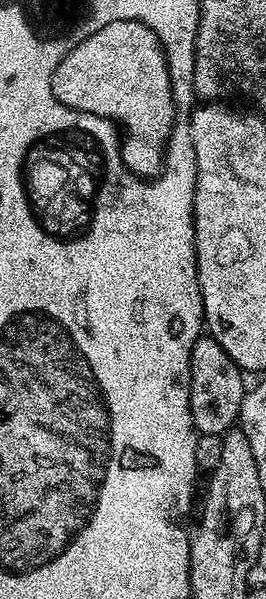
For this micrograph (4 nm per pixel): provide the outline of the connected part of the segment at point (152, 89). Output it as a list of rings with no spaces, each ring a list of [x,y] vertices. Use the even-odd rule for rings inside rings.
[[[129,18],[107,22],[92,34],[88,34],[86,40],[82,40],[82,44],[74,47],[58,64],[56,73],[55,85],[68,86],[69,92],[76,94],[76,98],[67,99],[71,110],[81,110],[107,118],[115,122],[122,131],[118,158],[131,174],[151,180],[164,169],[164,148],[168,144],[168,137],[172,135],[173,126],[178,121],[178,111],[172,95],[168,61],[164,50],[160,47],[160,41],[156,38],[156,33],[151,28]]]

